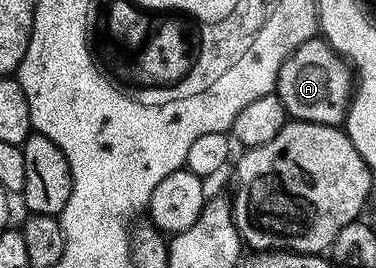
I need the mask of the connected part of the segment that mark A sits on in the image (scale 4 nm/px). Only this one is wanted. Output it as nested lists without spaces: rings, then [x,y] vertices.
[[[315,36],[309,38],[304,44],[300,44],[290,56],[282,61],[282,67],[278,73],[276,93],[291,119],[300,122],[315,122],[325,126],[341,127],[346,121],[346,111],[350,108],[352,70],[343,59],[335,54],[334,49],[327,44],[325,38]]]

